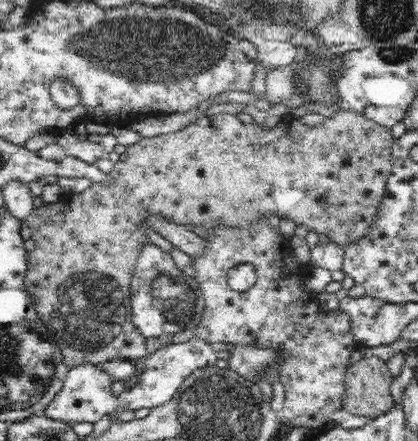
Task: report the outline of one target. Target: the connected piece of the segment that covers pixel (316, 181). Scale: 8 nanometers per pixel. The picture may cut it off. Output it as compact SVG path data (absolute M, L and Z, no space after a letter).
M349 107L336 110L331 118L326 118L322 124L316 127L308 127L300 119L295 119L292 124L278 124L276 128L267 131L255 124L244 124L235 114L218 114L213 117L200 115L198 120L190 122L186 127L182 127L171 133L158 134L151 138L142 137L140 141L129 145L126 150L126 160L119 160L111 170L111 175L115 178L115 185L103 187L100 184L92 183L81 193L70 193L63 196L60 202L43 203L27 217L30 227L32 227L33 237L36 241L34 250L29 252L28 268L25 274L25 284L28 292L33 296L35 309L37 310L40 321L43 321L50 329L51 340L56 342L59 350L65 356L65 363L72 369L81 364L101 366L116 357L130 359L132 362L140 360L146 356L145 338L138 333L131 321L130 304L130 280L135 269L136 258L142 244L148 241L144 236L141 226L144 225L145 210L150 213L162 213L174 223L188 226L196 224L205 227L212 225L216 220L224 221L226 225L232 227L247 228L259 215L273 213L278 217L292 219L296 225L305 225L308 231L316 231L318 234L325 234L330 240L348 245L352 240L358 240L364 236L375 222L378 206L384 193L391 168L393 167L392 148L395 142L391 128L380 125L375 121L369 120L360 112L354 111Z

